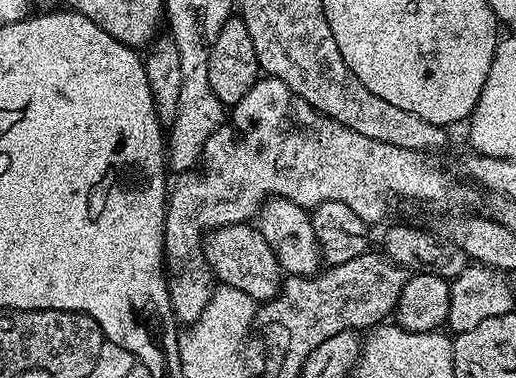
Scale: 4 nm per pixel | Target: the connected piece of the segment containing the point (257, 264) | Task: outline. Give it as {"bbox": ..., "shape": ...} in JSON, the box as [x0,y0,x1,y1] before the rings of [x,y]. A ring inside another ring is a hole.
{"bbox":[204,223,284,302],"shape":[[[253,223],[215,228],[204,241],[204,251],[210,271],[219,285],[244,290],[244,294],[256,302],[273,300],[274,295],[282,289],[284,273],[280,262],[276,262],[272,246],[264,242],[264,234],[260,234]]]}

